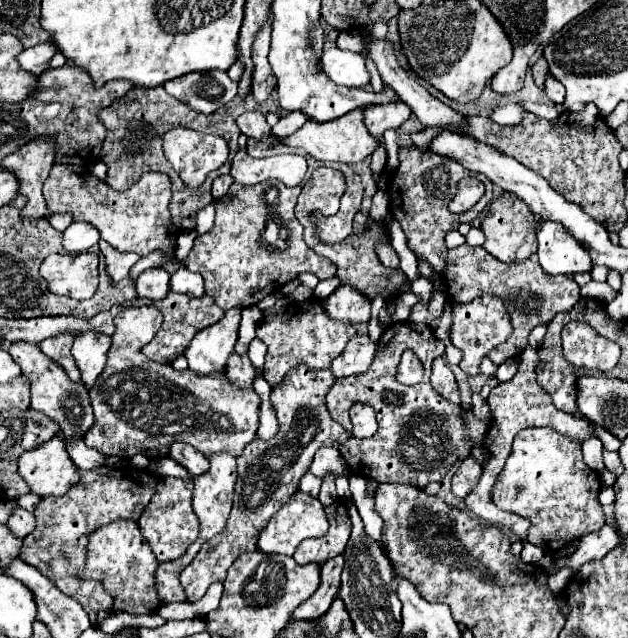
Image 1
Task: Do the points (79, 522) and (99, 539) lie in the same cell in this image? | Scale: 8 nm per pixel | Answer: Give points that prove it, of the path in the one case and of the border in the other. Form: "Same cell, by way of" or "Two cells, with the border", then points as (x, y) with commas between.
Two cells, with the border (81, 574), (86, 567), (86, 554), (90, 534), (96, 528), (101, 528), (106, 524), (110, 524), (110, 522), (121, 519), (134, 521)

